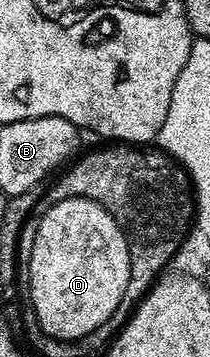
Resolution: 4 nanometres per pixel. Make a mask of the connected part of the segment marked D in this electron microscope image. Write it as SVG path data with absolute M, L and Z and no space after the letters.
M66 197L66 201L51 203L43 208L37 225L37 236L30 249L27 302L37 315L38 325L52 339L81 339L98 325L110 321L110 313L118 309L118 301L122 301L122 293L126 293L126 285L130 281L130 265L133 259L127 249L127 239L118 221L97 201L86 197Z

